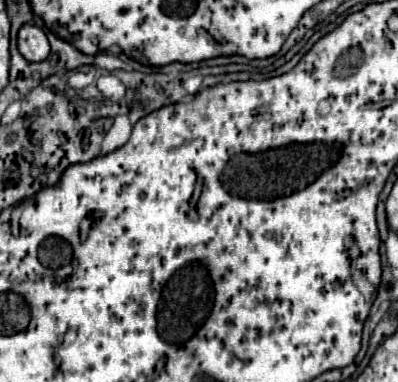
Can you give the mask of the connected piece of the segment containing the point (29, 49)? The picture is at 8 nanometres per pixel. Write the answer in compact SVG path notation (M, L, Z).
M24 24L18 32L18 50L30 62L42 62L50 54L50 42L38 26Z

